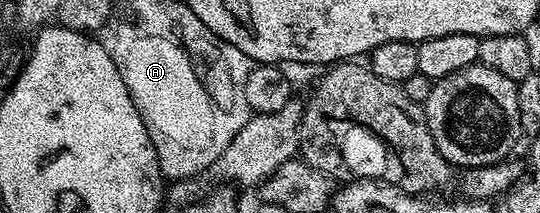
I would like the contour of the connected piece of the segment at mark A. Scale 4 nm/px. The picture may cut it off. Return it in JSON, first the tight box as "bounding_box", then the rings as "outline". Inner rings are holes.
{"bounding_box":[113,39,215,181],"outline":[[[135,39],[135,43],[123,43],[123,47],[113,47],[115,64],[121,73],[121,81],[125,81],[125,89],[129,89],[129,97],[133,105],[137,105],[137,113],[141,113],[141,121],[145,121],[145,129],[151,138],[153,149],[159,158],[159,170],[171,181],[187,181],[190,175],[203,171],[215,162],[215,147],[211,147],[211,103],[207,103],[209,93],[199,91],[199,83],[195,83],[195,75],[191,75],[191,67],[187,67],[187,59],[171,47],[171,43],[163,43],[163,39]]]}

